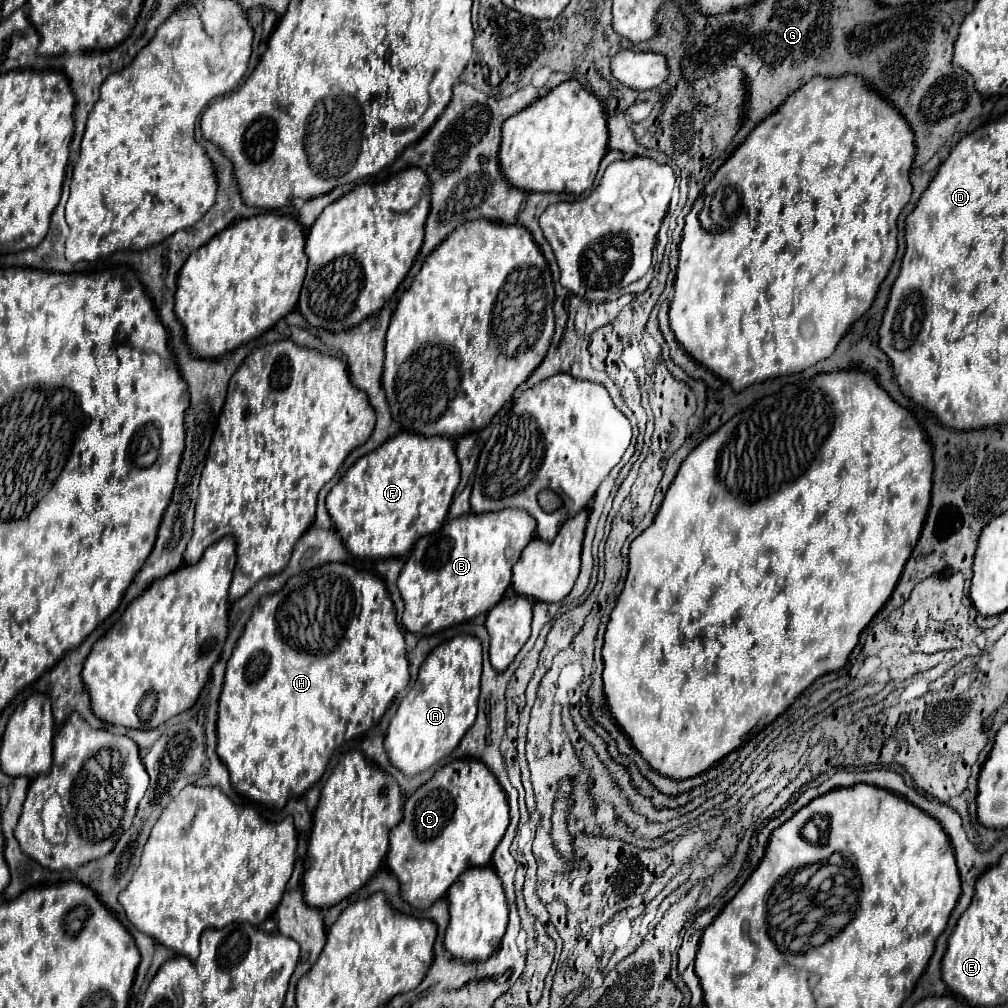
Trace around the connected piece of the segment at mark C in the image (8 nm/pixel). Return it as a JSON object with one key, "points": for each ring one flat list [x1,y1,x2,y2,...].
{"points":[[459,759,441,767,425,785,407,797,403,807,403,821,389,835,387,865,401,883,403,899,417,909,431,907,431,903,447,895,447,889,465,869,489,865,491,855,503,839,507,827,507,795,485,763,477,759]]}

